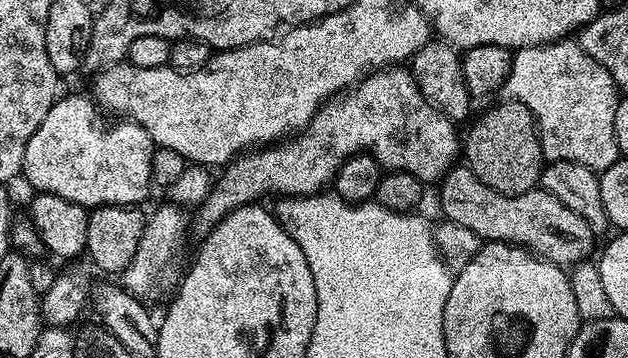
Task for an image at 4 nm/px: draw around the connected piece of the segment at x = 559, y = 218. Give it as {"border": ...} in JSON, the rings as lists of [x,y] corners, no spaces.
{"border":[[[467,166],[452,167],[447,176],[439,181],[439,188],[440,208],[444,211],[443,219],[452,220],[458,226],[466,226],[470,230],[474,230],[474,234],[478,234],[481,241],[515,244],[528,249],[532,255],[540,257],[541,260],[549,260],[551,264],[561,266],[578,264],[581,260],[589,259],[593,255],[591,252],[594,233],[591,226],[582,218],[578,218],[578,214],[574,214],[572,210],[562,206],[562,202],[558,202],[558,198],[554,198],[549,192],[533,190],[517,196],[507,196],[486,186],[486,182],[477,178]]]}

